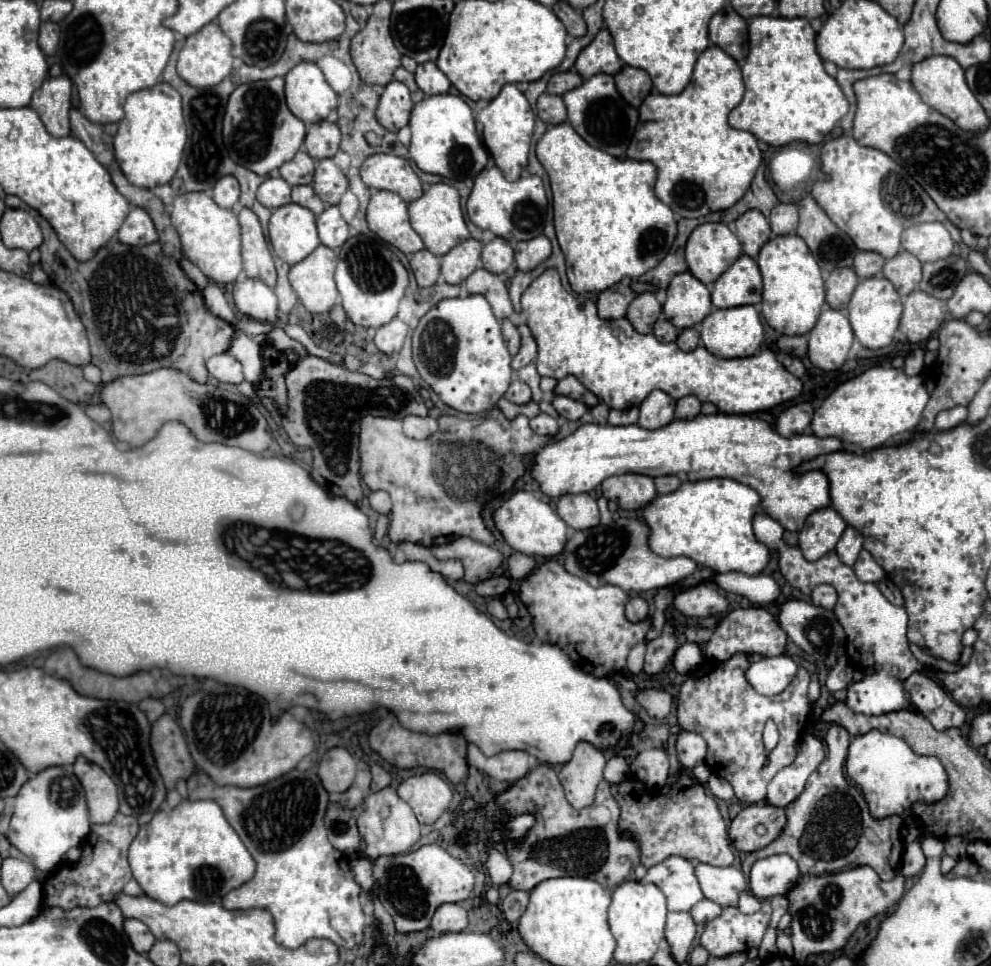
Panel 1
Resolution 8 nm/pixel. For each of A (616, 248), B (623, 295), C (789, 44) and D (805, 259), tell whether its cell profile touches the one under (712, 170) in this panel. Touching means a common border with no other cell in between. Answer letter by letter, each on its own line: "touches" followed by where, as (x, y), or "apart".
A: touches (654, 183)
B: apart
C: touches (737, 105)
D: apart

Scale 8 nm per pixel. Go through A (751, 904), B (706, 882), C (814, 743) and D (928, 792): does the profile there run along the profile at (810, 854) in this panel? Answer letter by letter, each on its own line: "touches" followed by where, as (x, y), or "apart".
A: apart
B: touches (742, 871)
C: touches (810, 774)
D: touches (861, 791)

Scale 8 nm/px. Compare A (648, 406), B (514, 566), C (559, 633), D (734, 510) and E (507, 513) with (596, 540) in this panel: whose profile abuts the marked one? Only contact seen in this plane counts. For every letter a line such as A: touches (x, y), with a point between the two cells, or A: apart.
A: apart
B: apart
C: touches (579, 576)
D: touches (660, 554)
E: touches (564, 544)

